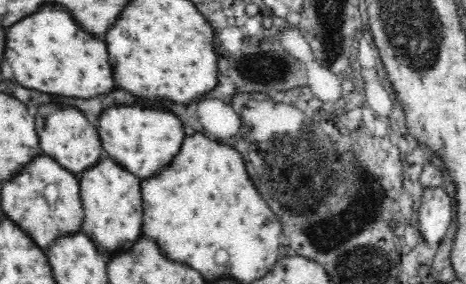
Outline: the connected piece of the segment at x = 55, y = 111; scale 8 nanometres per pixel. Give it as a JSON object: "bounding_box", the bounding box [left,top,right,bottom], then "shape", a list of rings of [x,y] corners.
{"bounding_box":[33,104,105,177],"shape":[[[45,104],[33,110],[41,150],[61,167],[79,177],[105,156],[100,137],[91,122],[79,110],[67,105]]]}

